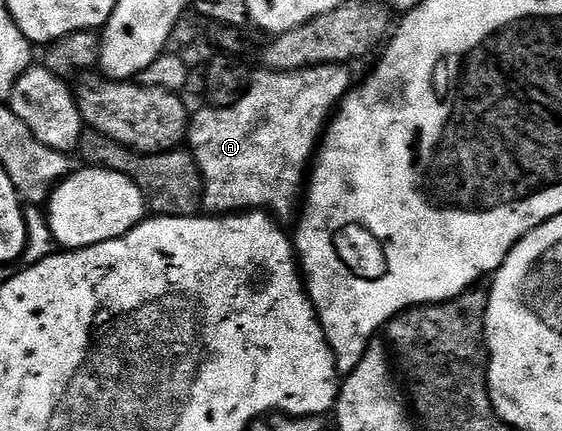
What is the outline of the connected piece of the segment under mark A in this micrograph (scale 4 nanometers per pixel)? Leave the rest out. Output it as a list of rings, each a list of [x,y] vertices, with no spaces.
[[[344,64],[308,66],[304,70],[264,68],[261,74],[251,75],[248,89],[233,106],[207,108],[193,113],[186,142],[204,178],[203,209],[212,216],[249,210],[265,210],[281,219],[290,217],[292,209],[294,214],[306,182],[306,171],[313,161],[326,123],[340,99],[353,89],[354,81],[348,70],[351,69]]]

